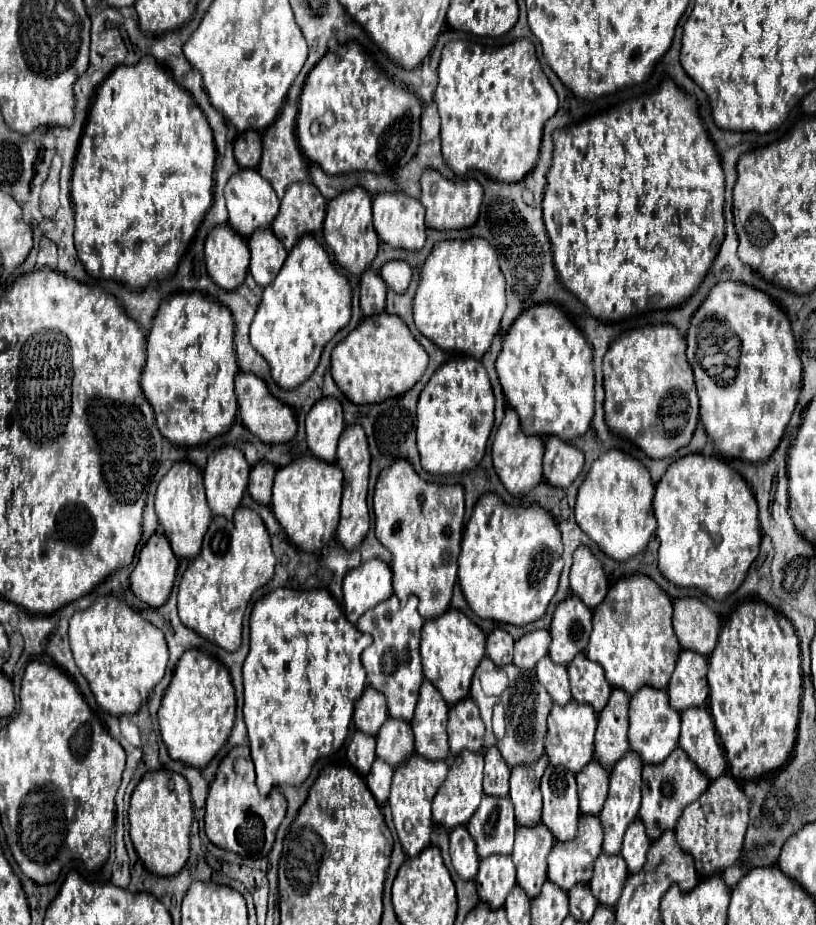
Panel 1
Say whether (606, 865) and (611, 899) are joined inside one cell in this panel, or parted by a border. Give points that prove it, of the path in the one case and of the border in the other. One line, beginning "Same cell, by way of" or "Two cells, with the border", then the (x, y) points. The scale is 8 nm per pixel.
Same cell, by way of (613, 890)

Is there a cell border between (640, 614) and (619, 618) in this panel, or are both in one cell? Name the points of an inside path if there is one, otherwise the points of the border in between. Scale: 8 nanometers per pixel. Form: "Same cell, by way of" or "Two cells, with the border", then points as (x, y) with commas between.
Same cell, by way of (629, 621)

